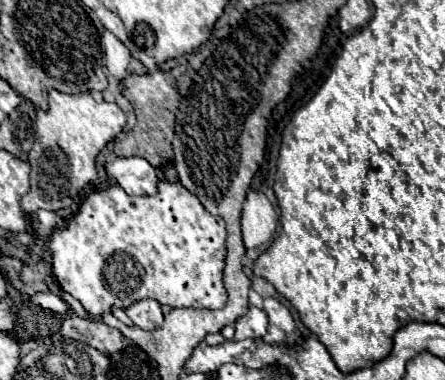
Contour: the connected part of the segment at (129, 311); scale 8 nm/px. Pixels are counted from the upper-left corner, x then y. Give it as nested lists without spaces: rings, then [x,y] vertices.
[[[139,300],[131,304],[129,308],[125,308],[125,314],[133,320],[135,326],[143,330],[153,330],[163,324],[161,304],[157,304],[155,300]]]

